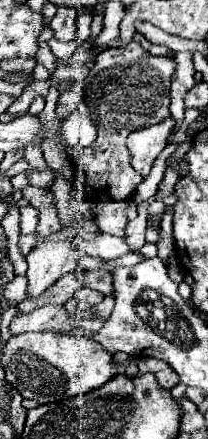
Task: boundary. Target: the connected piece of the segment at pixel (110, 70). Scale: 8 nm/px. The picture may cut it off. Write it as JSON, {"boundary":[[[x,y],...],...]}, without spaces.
{"boundary":[[[131,41],[123,47],[99,53],[89,75],[59,97],[59,119],[67,117],[73,109],[79,109],[81,113],[87,109],[89,117],[99,125],[99,135],[91,147],[73,147],[68,151],[74,173],[78,174],[75,177],[76,188],[85,198],[107,203],[127,199],[135,193],[143,177],[131,167],[127,137],[135,129],[149,127],[169,117],[169,83],[175,69],[177,61],[173,57],[155,57],[137,41]]]}

